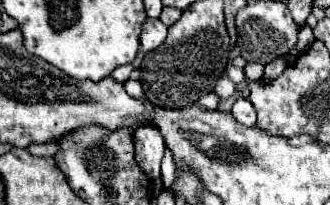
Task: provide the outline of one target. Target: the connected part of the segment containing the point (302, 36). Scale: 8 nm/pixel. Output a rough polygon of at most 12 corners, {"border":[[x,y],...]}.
{"border":[[311,26],[299,30],[297,52],[303,54],[313,44]]}

